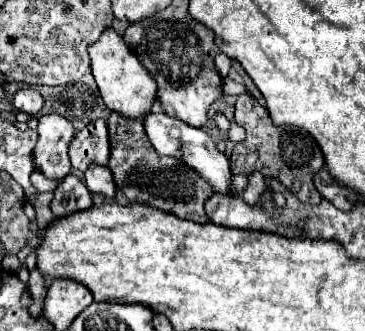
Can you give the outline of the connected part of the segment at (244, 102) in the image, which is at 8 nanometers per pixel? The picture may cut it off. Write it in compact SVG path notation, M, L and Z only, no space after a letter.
M250 94L238 96L234 122L246 130L246 138L238 142L230 156L230 170L234 174L250 174L254 170L262 172L264 176L278 178L286 184L302 202L320 204L322 196L312 184L312 176L324 166L324 156L316 144L316 140L306 132L294 126L274 126L268 110L260 106Z

